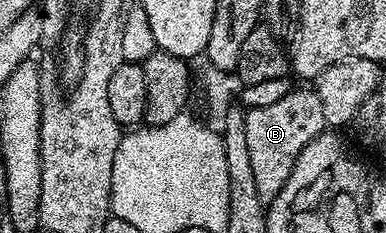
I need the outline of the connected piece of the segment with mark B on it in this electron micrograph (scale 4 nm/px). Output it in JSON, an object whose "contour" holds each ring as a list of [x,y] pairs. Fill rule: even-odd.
{"contour":[[[293,89],[272,105],[246,111],[244,134],[248,137],[248,158],[252,160],[256,190],[263,203],[270,204],[278,196],[280,189],[284,189],[284,181],[288,181],[296,165],[296,157],[300,157],[304,145],[308,145],[325,130],[324,108],[320,106],[320,97],[314,89]]]}

